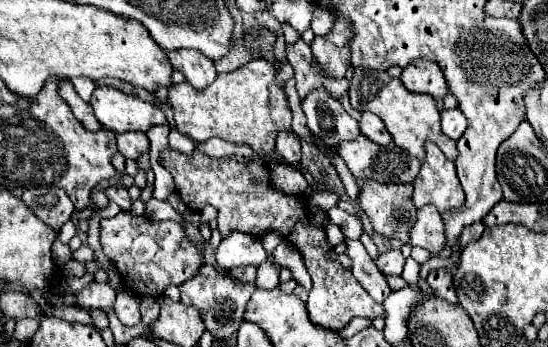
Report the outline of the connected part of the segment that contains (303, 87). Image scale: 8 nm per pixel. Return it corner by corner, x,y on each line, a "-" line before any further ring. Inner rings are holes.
302,40
294,46
286,46
286,54
288,54
288,62
294,68
296,90
300,94
300,100
304,100
308,96
308,92
312,92
316,88
324,88
336,100
340,100
342,96
348,94
350,82
346,78
334,80
332,76
328,76
320,68
320,64
314,62
310,46
306,46

